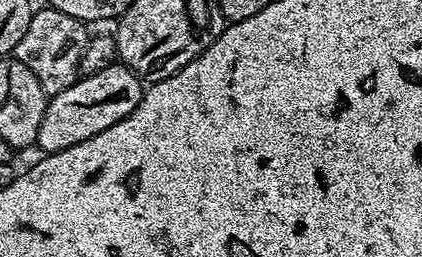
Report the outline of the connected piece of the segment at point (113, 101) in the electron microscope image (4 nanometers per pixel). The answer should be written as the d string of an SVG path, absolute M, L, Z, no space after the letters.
M120 62L107 66L107 70L99 70L99 74L81 76L71 86L67 86L67 90L48 97L43 122L39 122L36 147L48 154L90 140L95 134L107 130L107 126L115 126L115 122L127 118L127 114L139 106L142 91L141 77Z

